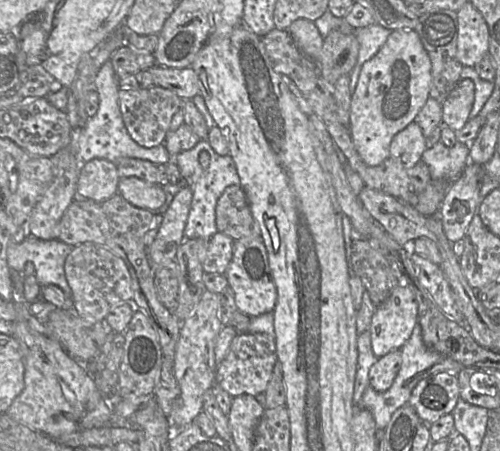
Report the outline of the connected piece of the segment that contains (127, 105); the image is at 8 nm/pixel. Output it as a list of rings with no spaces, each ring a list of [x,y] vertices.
[[[160,86],[148,89],[119,89],[119,107],[125,127],[131,138],[146,148],[164,144],[172,118],[182,108],[182,101],[173,91]]]

